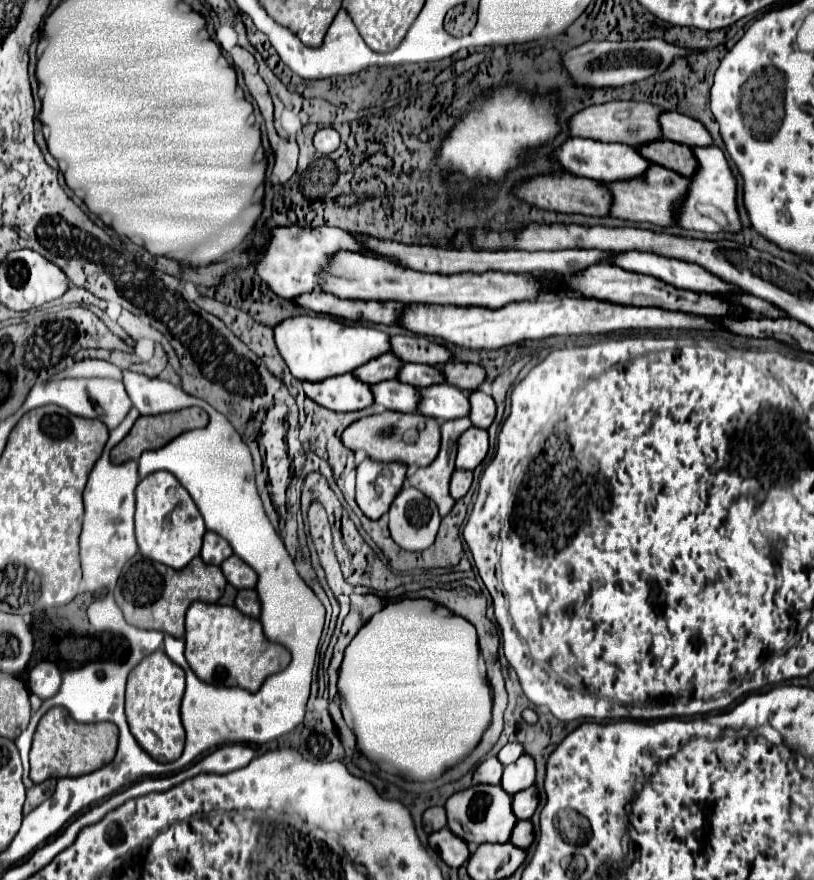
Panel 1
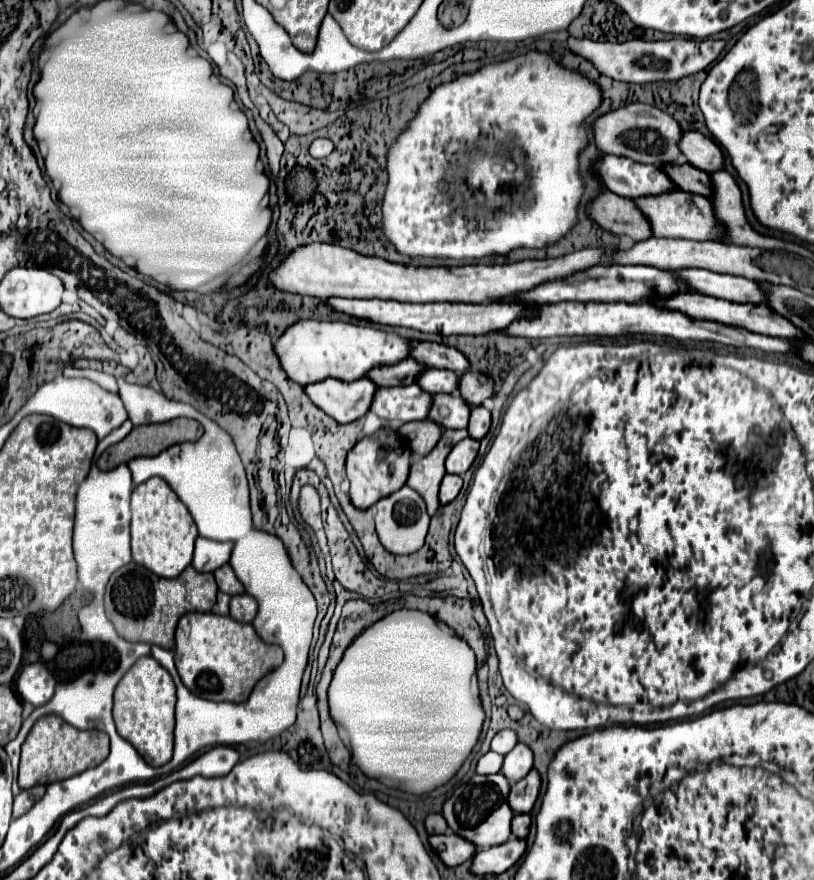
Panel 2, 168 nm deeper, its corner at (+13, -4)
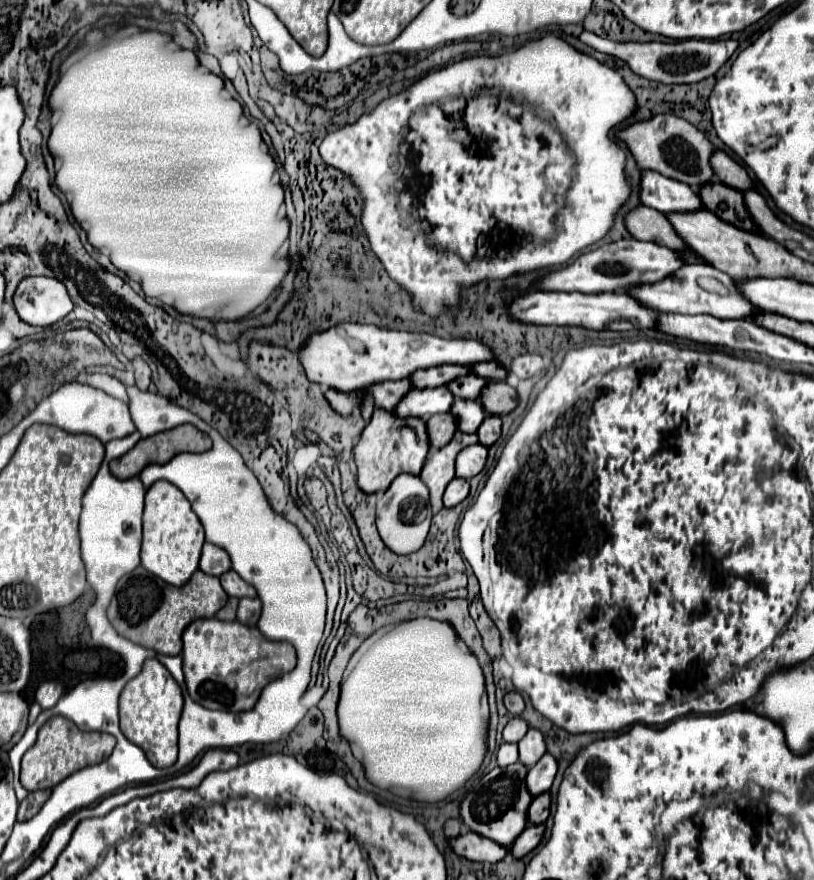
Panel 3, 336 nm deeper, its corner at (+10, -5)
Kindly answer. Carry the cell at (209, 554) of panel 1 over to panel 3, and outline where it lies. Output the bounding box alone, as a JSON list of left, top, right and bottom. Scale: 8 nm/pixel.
[199,543,231,575]

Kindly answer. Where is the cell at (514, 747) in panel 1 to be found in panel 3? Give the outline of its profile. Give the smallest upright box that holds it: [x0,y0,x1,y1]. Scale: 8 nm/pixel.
[503,717,529,743]

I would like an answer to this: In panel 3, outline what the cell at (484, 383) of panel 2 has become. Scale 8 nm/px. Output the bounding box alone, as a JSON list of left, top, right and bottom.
[483,381,519,415]

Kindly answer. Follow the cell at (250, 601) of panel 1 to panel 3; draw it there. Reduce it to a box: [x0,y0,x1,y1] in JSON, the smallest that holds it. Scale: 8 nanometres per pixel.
[237,599,261,627]

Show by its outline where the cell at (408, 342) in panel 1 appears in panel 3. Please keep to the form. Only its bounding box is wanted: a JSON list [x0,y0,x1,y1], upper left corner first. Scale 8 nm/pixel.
[473,361,507,381]

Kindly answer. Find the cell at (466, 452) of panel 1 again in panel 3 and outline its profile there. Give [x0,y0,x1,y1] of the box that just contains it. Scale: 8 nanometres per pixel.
[457,443,487,479]

